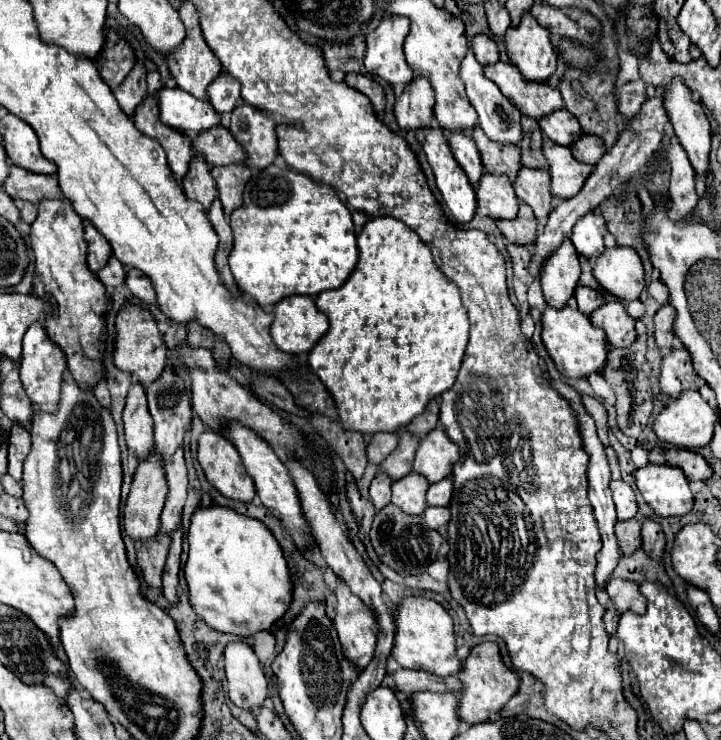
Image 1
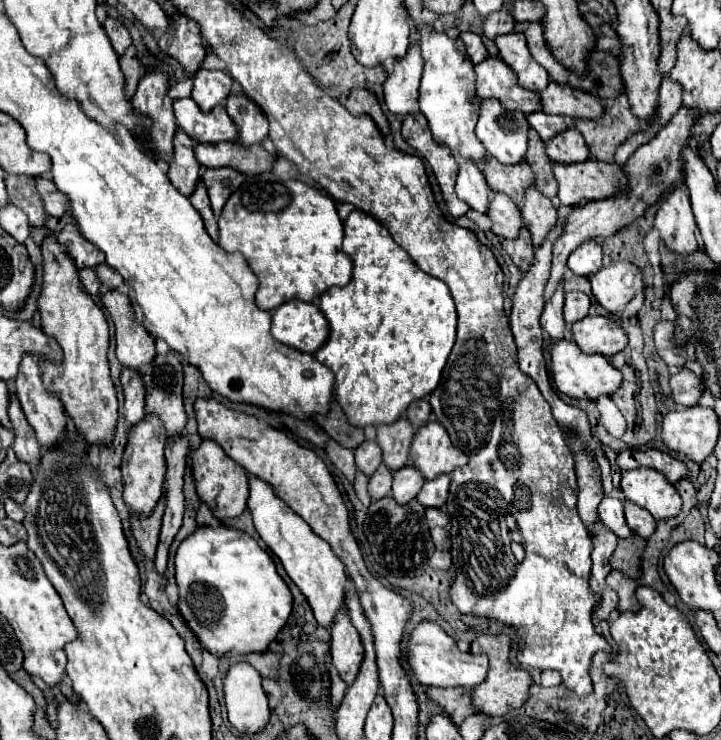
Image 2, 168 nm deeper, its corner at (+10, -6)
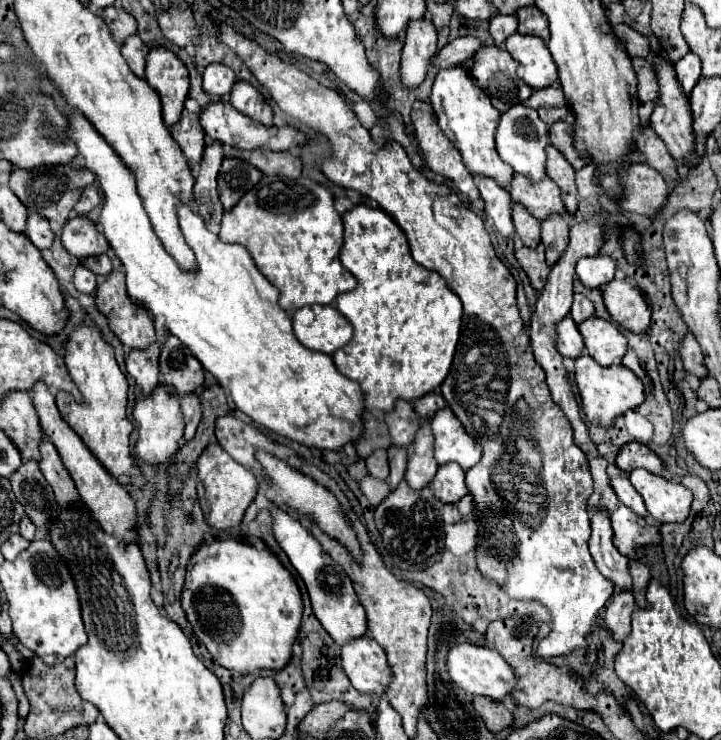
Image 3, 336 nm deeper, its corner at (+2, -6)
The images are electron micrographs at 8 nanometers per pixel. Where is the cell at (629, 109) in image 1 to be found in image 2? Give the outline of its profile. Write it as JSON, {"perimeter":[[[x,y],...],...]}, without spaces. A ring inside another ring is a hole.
{"perimeter":[[[550,82],[540,92],[540,102],[542,112],[546,114],[564,114],[572,118],[590,118],[590,120],[596,120],[604,114],[598,96],[556,82]]]}

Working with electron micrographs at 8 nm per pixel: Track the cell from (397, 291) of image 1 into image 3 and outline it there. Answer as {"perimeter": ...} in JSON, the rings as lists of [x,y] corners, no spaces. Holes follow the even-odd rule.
{"perimeter":[[[358,204],[356,208],[344,212],[342,218],[344,246],[340,250],[340,260],[342,266],[356,276],[358,286],[334,300],[336,310],[348,322],[352,322],[354,336],[344,348],[332,354],[332,360],[346,378],[360,384],[366,410],[390,412],[394,410],[398,398],[406,398],[408,402],[412,402],[436,390],[444,382],[460,336],[462,302],[446,286],[446,280],[440,274],[430,272],[412,260],[404,232],[384,210]]]}

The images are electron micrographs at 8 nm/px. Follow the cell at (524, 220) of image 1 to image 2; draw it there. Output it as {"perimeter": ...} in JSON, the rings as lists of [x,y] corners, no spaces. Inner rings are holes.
{"perimeter":[[[522,228],[522,234],[516,240],[502,240],[502,248],[508,252],[508,256],[514,260],[514,264],[520,268],[520,272],[528,272],[534,260],[534,246],[530,232]]]}

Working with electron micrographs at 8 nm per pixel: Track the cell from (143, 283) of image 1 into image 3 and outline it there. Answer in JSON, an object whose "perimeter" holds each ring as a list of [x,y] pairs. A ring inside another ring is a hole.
{"perimeter":[[[106,254],[86,258],[86,260],[84,260],[84,264],[86,264],[86,266],[90,266],[90,270],[92,270],[94,274],[102,276],[102,278],[106,278],[106,276],[114,270],[114,264],[112,264],[112,260],[110,260]]]}

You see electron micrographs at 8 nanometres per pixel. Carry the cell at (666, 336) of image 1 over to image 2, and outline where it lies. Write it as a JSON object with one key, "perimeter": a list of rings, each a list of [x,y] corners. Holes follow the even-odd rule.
{"perimeter":[[[658,322],[654,328],[654,342],[658,356],[674,368],[682,368],[688,360],[694,360],[694,346],[676,344],[676,326],[674,322]]]}

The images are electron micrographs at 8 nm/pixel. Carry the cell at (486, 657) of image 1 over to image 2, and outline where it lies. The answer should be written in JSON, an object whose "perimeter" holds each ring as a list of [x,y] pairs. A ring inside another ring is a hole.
{"perimeter":[[[482,634],[472,642],[472,648],[470,648],[472,654],[486,654],[490,658],[488,676],[478,688],[474,688],[474,694],[472,694],[474,704],[476,704],[478,712],[482,712],[482,714],[504,716],[506,712],[520,708],[528,700],[530,686],[532,686],[532,676],[530,676],[528,670],[522,670],[522,668],[516,668],[514,664],[510,664],[510,660],[508,660],[510,646],[512,646],[512,640],[506,634],[498,634],[498,636]]]}

